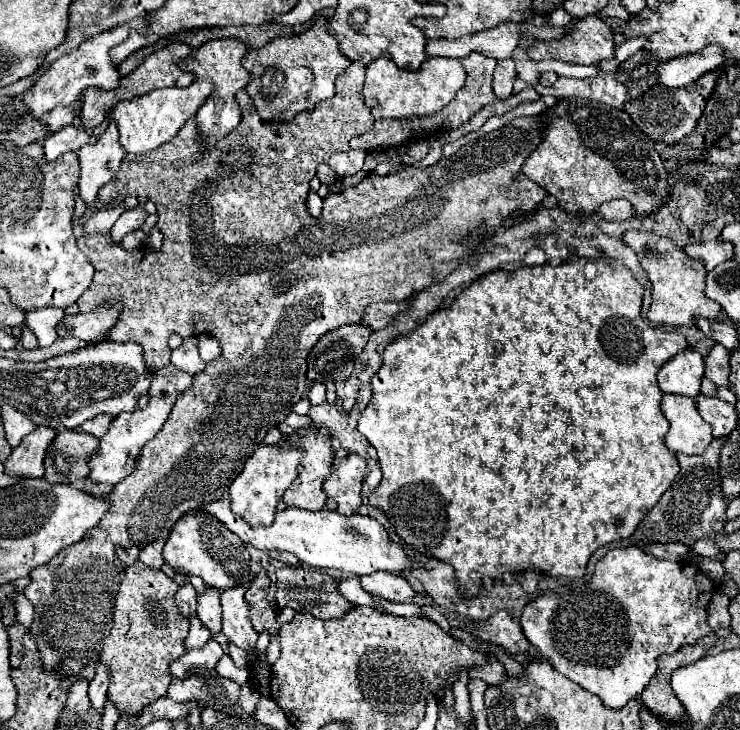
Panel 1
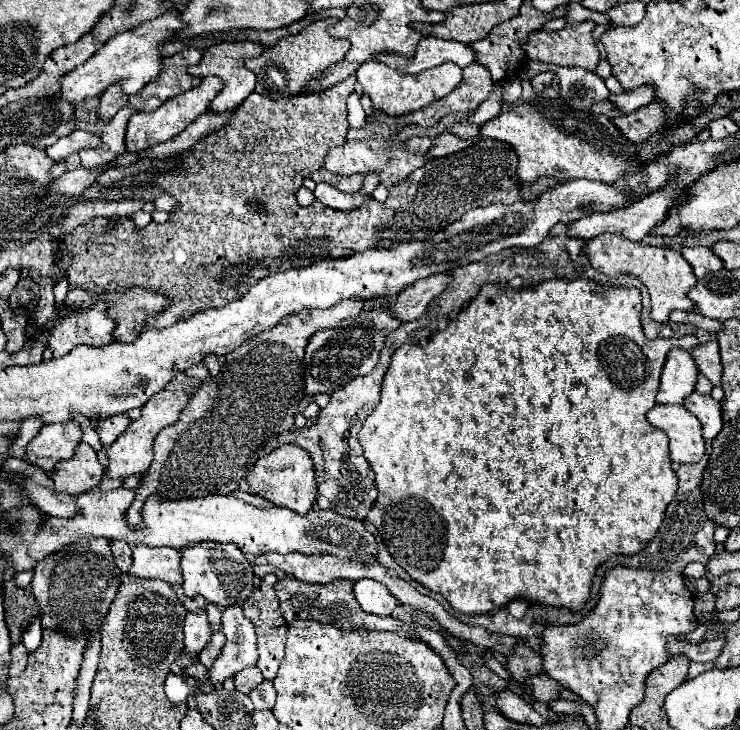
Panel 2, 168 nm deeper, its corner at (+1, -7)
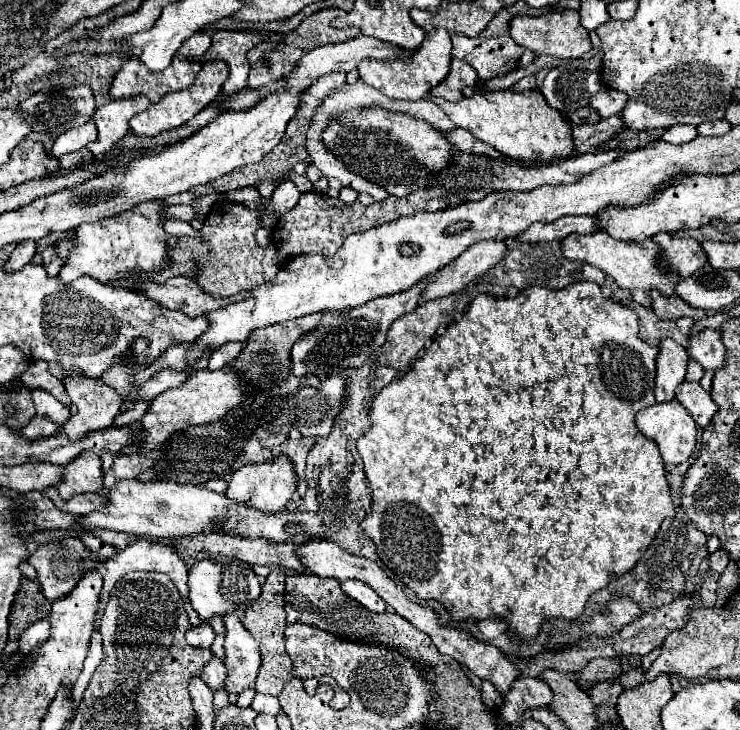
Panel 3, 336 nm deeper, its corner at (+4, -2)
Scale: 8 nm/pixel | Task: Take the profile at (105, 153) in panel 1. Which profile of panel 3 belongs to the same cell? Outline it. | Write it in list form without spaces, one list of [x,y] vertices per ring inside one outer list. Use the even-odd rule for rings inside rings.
[[[136,95],[130,99],[110,101],[106,107],[100,107],[92,117],[98,127],[98,141],[90,143],[88,151],[92,155],[104,155],[108,149],[112,149],[120,139],[128,135],[130,117],[144,111],[148,105],[150,101],[144,95]]]

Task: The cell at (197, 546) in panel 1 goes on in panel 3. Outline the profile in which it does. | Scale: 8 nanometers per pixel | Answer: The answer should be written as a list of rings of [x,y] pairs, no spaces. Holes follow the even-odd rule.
[[[206,557],[194,561],[194,565],[188,569],[188,599],[194,607],[194,611],[200,615],[200,619],[210,619],[212,615],[226,615],[232,611],[244,611],[252,601],[260,595],[260,581],[254,573],[252,566],[238,559],[224,559],[214,557],[214,560]],[[218,561],[218,563],[216,563]]]

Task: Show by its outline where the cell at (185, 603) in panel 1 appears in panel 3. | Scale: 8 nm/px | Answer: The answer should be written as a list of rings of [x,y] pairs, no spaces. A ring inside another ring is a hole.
[[[198,625],[198,627],[192,627],[188,633],[186,633],[186,641],[192,645],[192,647],[210,647],[212,641],[214,641],[216,633],[210,625]]]

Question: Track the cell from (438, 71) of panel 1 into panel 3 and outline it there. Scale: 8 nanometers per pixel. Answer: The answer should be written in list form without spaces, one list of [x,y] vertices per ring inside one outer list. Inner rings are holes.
[[[434,29],[432,33],[426,35],[424,43],[418,47],[414,57],[410,59],[398,59],[398,61],[376,61],[376,59],[364,59],[358,67],[360,79],[382,91],[390,99],[408,99],[408,101],[418,101],[430,93],[432,87],[440,85],[448,71],[450,71],[450,61],[452,61],[452,43],[450,35],[446,29]]]

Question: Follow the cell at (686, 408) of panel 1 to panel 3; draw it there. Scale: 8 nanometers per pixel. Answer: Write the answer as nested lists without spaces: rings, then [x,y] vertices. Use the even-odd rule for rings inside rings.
[[[672,399],[668,403],[654,403],[652,407],[642,409],[636,415],[636,425],[638,425],[640,433],[644,433],[646,437],[650,437],[658,443],[660,455],[666,465],[680,465],[694,453],[698,429],[696,429],[694,419],[686,413],[686,409],[676,399]]]

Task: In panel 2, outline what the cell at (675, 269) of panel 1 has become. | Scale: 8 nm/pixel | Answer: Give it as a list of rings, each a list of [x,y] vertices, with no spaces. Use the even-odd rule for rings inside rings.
[[[607,234],[589,240],[583,252],[589,258],[591,266],[609,278],[619,278],[621,270],[639,278],[643,286],[649,290],[651,304],[653,304],[651,316],[655,322],[659,324],[669,322],[669,314],[673,310],[685,310],[685,312],[695,310],[691,300],[687,300],[687,290],[695,286],[697,278],[691,272],[691,266],[687,264],[687,260],[683,260],[681,252],[671,250],[671,248],[645,246],[641,242],[631,242],[631,240],[623,240],[621,236],[607,236]]]

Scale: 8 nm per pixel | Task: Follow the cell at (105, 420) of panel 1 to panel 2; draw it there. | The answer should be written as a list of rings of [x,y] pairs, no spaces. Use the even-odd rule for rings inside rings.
[[[117,414],[117,416],[111,416],[111,418],[99,420],[95,430],[97,430],[103,446],[111,446],[125,432],[125,428],[129,424],[131,424],[131,418],[127,414]]]

